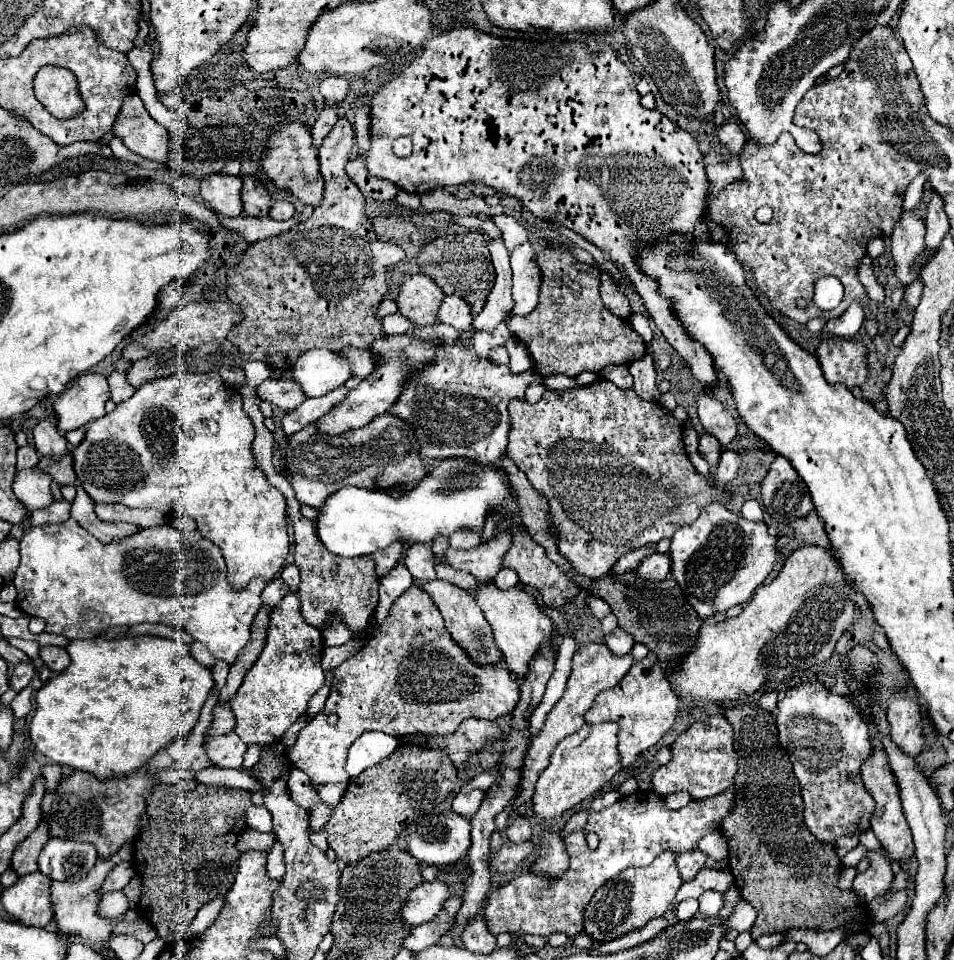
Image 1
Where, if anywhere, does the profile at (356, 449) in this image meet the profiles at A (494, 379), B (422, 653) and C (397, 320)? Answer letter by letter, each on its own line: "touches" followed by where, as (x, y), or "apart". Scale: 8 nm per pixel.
A: touches (414, 435)
B: apart
C: apart

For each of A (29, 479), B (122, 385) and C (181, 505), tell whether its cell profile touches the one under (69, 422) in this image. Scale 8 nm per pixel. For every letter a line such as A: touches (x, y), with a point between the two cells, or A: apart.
A: apart
B: touches (108, 388)
C: touches (94, 419)

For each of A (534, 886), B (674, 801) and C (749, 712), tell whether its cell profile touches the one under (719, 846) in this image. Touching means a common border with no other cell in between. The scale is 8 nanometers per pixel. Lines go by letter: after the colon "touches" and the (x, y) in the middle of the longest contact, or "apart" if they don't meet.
A: touches (704, 836)
B: apart
C: touches (728, 846)

